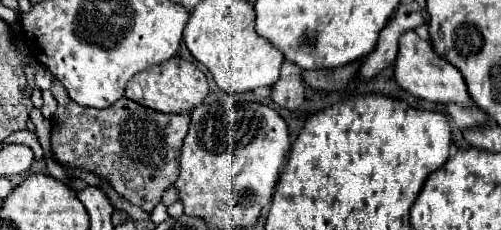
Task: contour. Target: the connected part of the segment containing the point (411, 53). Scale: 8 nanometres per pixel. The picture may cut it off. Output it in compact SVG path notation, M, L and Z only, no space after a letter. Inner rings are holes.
M406 31L404 35L400 35L400 49L394 63L394 77L396 77L396 83L408 93L412 93L414 97L442 103L442 105L448 105L448 103L470 105L472 103L460 71L454 65L450 65L444 57L436 55L432 45L420 39L414 31Z

